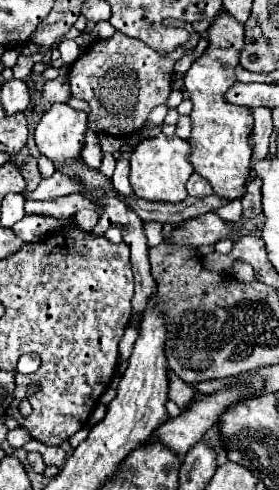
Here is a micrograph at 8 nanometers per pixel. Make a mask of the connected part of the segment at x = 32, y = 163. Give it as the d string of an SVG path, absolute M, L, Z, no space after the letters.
M27 157L25 159L25 165L21 167L21 175L25 177L25 181L27 181L27 187L25 187L25 195L27 193L31 193L37 185L39 185L39 181L41 181L41 175L39 175L39 169L37 169L37 159L35 157Z

